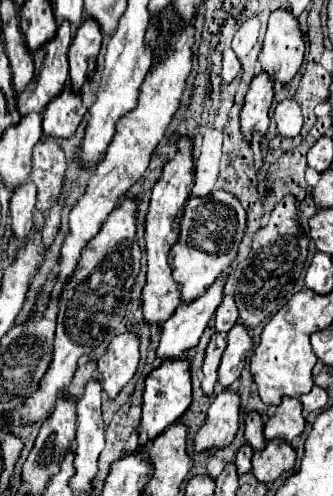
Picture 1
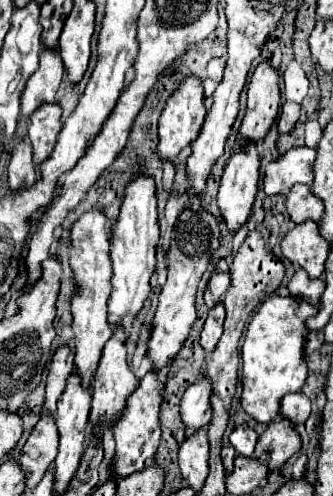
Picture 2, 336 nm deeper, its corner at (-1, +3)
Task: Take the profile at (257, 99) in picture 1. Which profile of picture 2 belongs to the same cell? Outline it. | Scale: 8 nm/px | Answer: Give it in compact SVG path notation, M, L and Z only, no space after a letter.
M244 143L236 149L224 167L218 191L218 207L230 231L238 231L248 219L260 179L260 153L256 143Z

